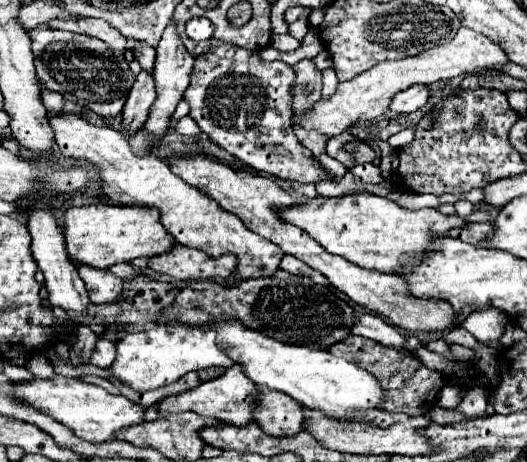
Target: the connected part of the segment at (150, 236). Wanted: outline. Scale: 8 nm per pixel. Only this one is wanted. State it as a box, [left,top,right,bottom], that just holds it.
[64,204,176,268]

